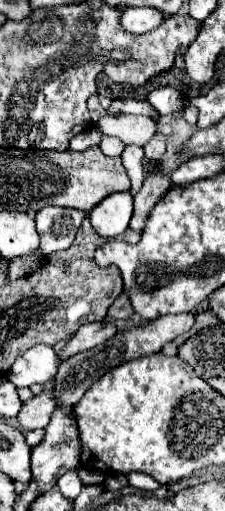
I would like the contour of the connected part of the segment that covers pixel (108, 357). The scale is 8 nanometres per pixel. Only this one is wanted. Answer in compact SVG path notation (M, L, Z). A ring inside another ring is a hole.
M175 314L175 316L163 316L153 320L151 324L147 324L145 328L131 328L131 330L119 330L113 338L109 338L107 342L79 352L71 358L67 358L61 366L59 372L55 376L55 386L53 386L53 394L57 400L57 408L73 408L73 404L91 388L93 382L97 382L105 372L113 370L115 366L141 358L143 354L155 354L159 352L167 342L171 342L175 336L187 332L193 326L193 314Z

